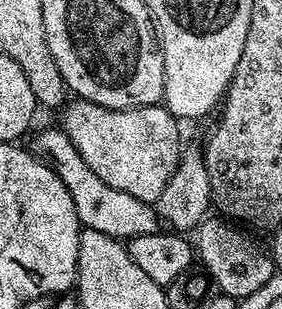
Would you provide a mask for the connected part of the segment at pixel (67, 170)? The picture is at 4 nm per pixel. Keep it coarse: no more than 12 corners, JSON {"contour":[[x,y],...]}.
{"contour":[[65,130],[32,150],[64,180],[85,229],[119,240],[155,233],[155,207],[104,184]]}

